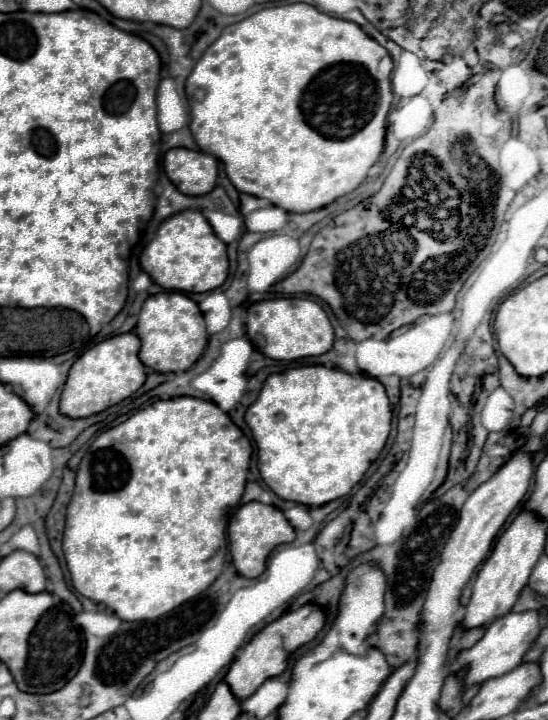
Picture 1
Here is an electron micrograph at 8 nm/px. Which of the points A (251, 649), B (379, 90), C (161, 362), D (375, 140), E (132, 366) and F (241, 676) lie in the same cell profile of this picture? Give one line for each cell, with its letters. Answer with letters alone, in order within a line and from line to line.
A F
B D
C
E

